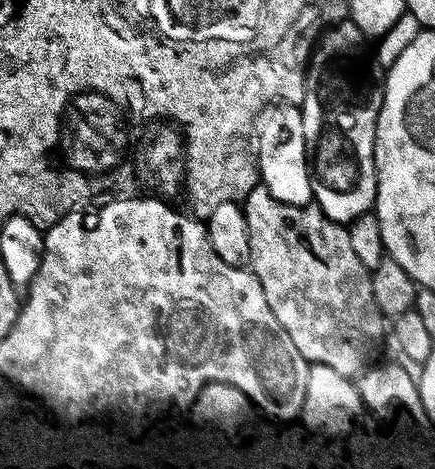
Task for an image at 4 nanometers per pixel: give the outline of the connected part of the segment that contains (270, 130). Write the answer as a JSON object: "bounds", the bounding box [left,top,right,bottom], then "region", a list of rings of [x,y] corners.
{"bounds":[256,104,314,207],"region":[[[276,104],[261,113],[262,125],[256,128],[256,172],[262,175],[261,187],[272,198],[300,207],[314,199],[310,185],[310,166],[306,159],[302,109],[295,105],[293,108],[290,104]]]}

